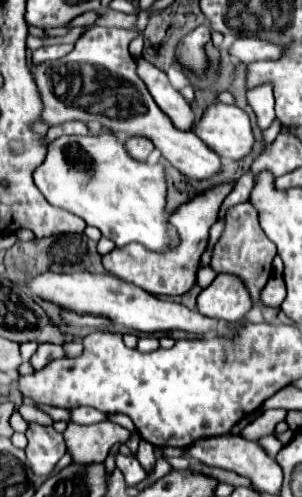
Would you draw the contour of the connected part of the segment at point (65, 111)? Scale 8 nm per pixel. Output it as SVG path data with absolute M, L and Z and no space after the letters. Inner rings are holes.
M102 28L88 30L70 54L56 62L42 62L32 66L36 86L44 102L44 122L48 126L64 124L68 120L100 122L114 134L144 136L154 142L154 148L178 168L184 176L204 180L220 170L220 156L210 150L194 132L176 130L172 120L156 106L144 82L136 74L136 62L128 52L134 30Z

